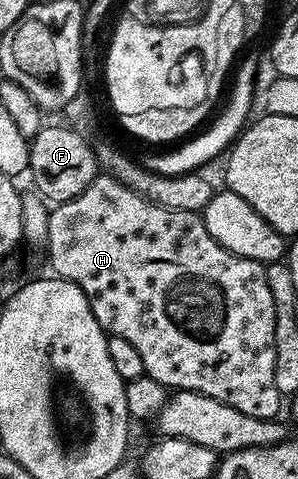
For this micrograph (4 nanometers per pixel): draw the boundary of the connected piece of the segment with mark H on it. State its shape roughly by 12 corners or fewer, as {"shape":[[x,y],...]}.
{"shape":[[99,176],[45,258],[146,377],[275,418],[264,263]]}

